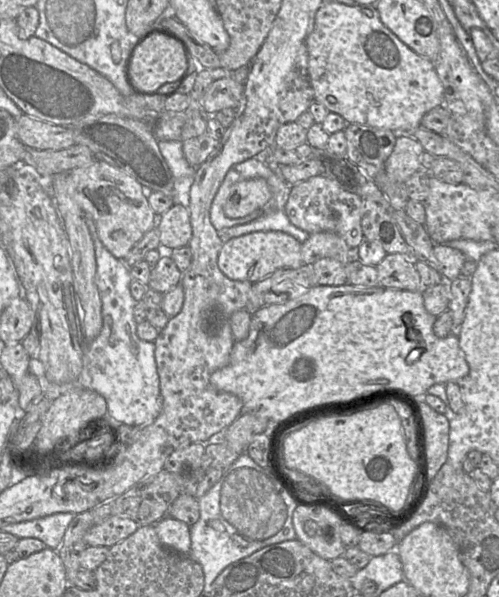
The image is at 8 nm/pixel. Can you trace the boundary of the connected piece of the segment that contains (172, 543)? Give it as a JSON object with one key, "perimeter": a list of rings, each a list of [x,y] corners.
{"perimeter":[[[167,515],[154,526],[163,546],[180,554],[190,553],[191,535],[187,524]]]}

